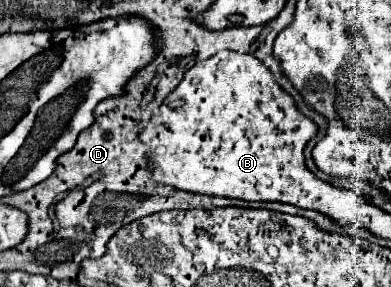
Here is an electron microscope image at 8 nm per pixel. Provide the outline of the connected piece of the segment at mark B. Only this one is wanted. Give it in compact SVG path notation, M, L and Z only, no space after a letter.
M218 51L184 75L182 83L164 99L160 115L154 115L140 133L140 141L150 147L150 159L154 161L152 173L158 183L212 197L278 201L314 209L328 217L332 213L336 215L336 187L320 181L304 165L302 151L314 135L316 125L296 109L294 99L282 91L262 61L246 53Z

